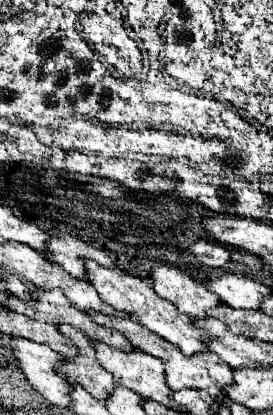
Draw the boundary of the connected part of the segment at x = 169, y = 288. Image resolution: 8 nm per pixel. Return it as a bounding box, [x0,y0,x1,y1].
[149,265,221,319]

